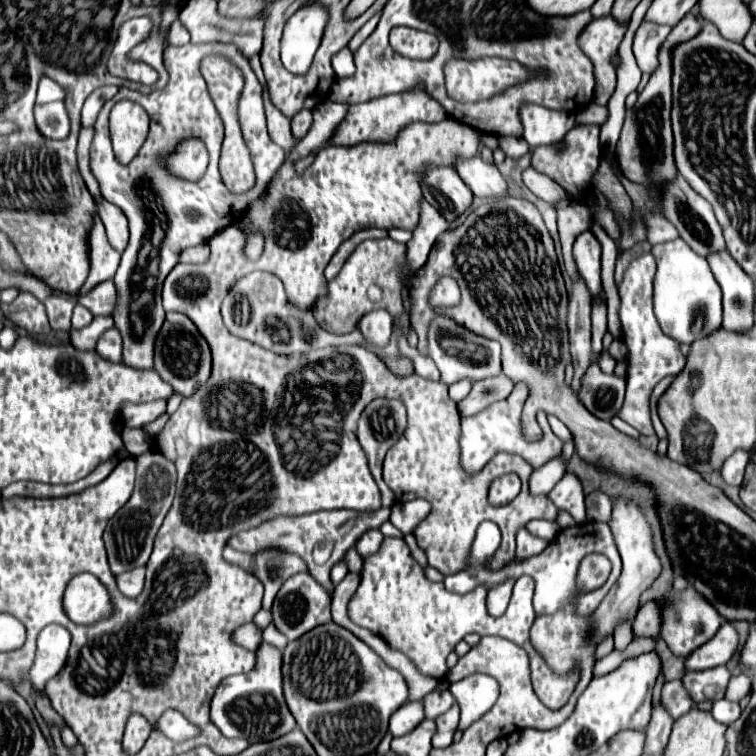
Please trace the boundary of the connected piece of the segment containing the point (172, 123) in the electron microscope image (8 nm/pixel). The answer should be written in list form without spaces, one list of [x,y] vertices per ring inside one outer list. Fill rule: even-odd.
[[[219,42],[199,44],[199,46],[195,44],[167,46],[165,68],[169,72],[169,84],[163,90],[155,90],[143,96],[135,90],[121,88],[117,96],[101,108],[95,122],[95,136],[91,142],[91,160],[89,160],[89,168],[95,180],[99,182],[99,190],[103,198],[121,206],[129,218],[131,240],[125,252],[121,254],[121,266],[117,268],[117,274],[113,278],[117,286],[117,304],[111,316],[113,316],[115,328],[121,332],[121,338],[123,338],[123,364],[137,370],[153,368],[155,336],[165,320],[165,310],[161,306],[161,286],[165,276],[175,266],[179,252],[189,246],[203,244],[215,232],[235,222],[241,222],[249,204],[261,196],[261,192],[265,190],[265,184],[275,176],[275,172],[281,168],[281,164],[287,158],[287,152],[275,142],[271,142],[267,134],[261,84],[253,74],[249,60],[241,56],[235,46],[219,44]],[[215,50],[223,50],[223,54],[231,60],[231,64],[235,64],[241,70],[241,74],[245,74],[245,86],[239,98],[237,116],[241,124],[241,134],[251,152],[255,178],[257,178],[255,186],[245,194],[231,194],[223,186],[217,170],[217,156],[223,140],[223,120],[207,92],[207,84],[199,70],[201,60],[209,54],[215,54]],[[117,100],[133,100],[141,104],[151,118],[149,136],[129,166],[115,162],[111,140],[109,140],[109,115],[111,106]],[[183,138],[201,138],[211,156],[205,176],[197,182],[181,182],[161,166],[161,156],[171,152],[173,146],[177,146],[177,142],[181,142]],[[185,208],[197,208],[201,210],[201,216],[197,220],[189,220],[185,216]],[[169,228],[171,228],[171,236],[169,236]]]

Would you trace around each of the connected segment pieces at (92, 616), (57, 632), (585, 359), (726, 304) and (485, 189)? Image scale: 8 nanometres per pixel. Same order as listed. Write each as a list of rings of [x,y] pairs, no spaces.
[[[75,574],[63,594],[63,610],[77,624],[91,624],[111,614],[105,586],[93,574]]]
[[[45,628],[37,638],[37,656],[29,672],[31,688],[37,696],[45,696],[45,684],[65,664],[69,650],[69,632],[65,628]]]
[[[581,280],[573,284],[573,294],[569,300],[569,342],[575,368],[571,388],[577,392],[581,374],[591,362],[591,292]]]
[[[727,250],[711,252],[707,262],[723,290],[723,326],[735,332],[751,328],[755,304],[753,280],[739,268]]]
[[[479,156],[457,164],[457,172],[461,180],[471,188],[471,192],[479,198],[503,196],[507,192],[507,182],[497,170],[497,166],[483,162]]]

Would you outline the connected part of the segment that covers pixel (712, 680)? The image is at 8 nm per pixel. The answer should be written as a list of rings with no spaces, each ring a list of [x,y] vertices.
[[[725,666],[701,670],[701,672],[685,672],[681,682],[693,702],[719,700],[725,694],[725,688],[729,682],[729,672]]]

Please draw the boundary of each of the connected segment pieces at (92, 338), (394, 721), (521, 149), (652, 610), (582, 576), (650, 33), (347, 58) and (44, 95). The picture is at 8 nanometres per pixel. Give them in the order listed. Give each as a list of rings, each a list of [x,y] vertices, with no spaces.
[[[97,316],[97,318],[93,318],[93,322],[87,328],[81,328],[79,332],[69,330],[71,344],[75,348],[81,348],[81,350],[95,350],[95,344],[97,344],[101,332],[111,328],[111,326],[113,326],[111,316]]]
[[[405,702],[405,704],[391,716],[389,732],[391,732],[393,736],[403,736],[403,734],[411,732],[423,718],[425,718],[425,714],[423,714],[421,702]]]
[[[501,138],[501,150],[509,158],[519,158],[525,152],[529,152],[529,146],[527,142],[523,142],[523,138]]]
[[[647,602],[639,608],[637,616],[631,622],[631,630],[633,636],[657,636],[659,634],[659,610],[661,610],[661,602]]]
[[[589,554],[583,558],[577,574],[577,586],[581,592],[589,592],[599,588],[611,572],[611,564],[603,554]]]
[[[647,20],[641,22],[641,26],[635,32],[635,40],[633,40],[633,52],[635,52],[641,72],[653,74],[657,70],[659,48],[663,46],[669,32],[671,32],[669,26],[659,26],[659,24],[647,22]]]
[[[343,48],[337,56],[333,56],[333,70],[339,78],[349,78],[355,74],[355,64],[353,64],[353,54],[349,48]]]
[[[43,76],[43,78],[39,80],[39,92],[37,92],[37,102],[39,102],[39,104],[63,100],[63,98],[65,98],[65,92],[63,92],[63,88],[61,88],[55,80],[51,80],[51,78],[47,78],[47,76]]]

